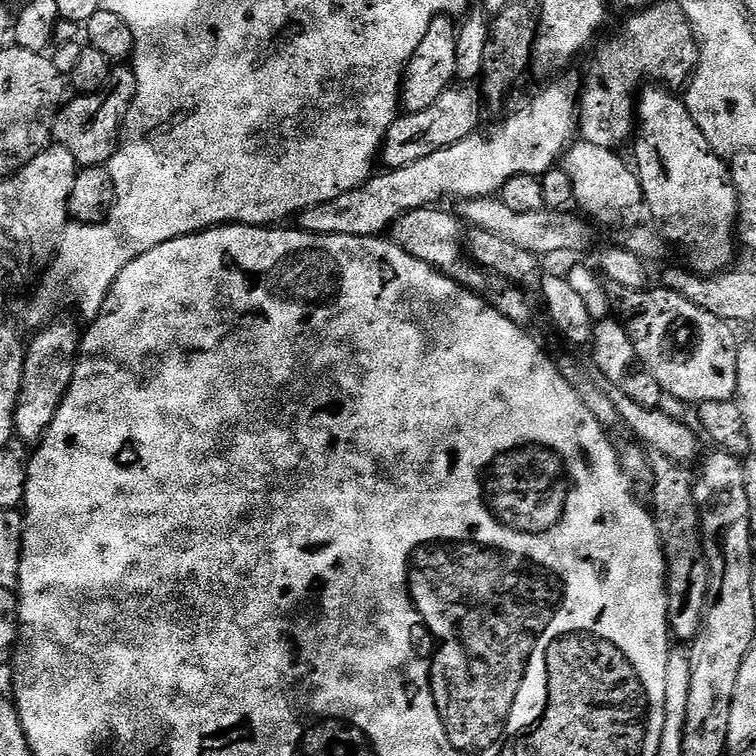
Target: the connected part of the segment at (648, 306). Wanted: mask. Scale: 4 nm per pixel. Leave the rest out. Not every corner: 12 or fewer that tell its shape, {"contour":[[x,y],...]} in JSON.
{"contour":[[606,284],[669,397],[736,395],[728,321],[672,288]]}

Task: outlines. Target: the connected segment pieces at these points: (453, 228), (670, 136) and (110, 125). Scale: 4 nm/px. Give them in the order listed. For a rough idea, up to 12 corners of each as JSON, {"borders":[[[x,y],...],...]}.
{"borders":[[[443,207],[408,212],[390,239],[528,326],[523,287],[472,261],[466,225]],[[644,86],[644,207],[687,267],[733,267],[740,197],[675,91]],[[131,66],[57,111],[52,139],[80,168],[107,165],[136,93]]]}

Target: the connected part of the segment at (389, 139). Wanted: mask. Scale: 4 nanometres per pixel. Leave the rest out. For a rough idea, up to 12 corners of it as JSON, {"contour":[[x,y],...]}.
{"contour":[[447,88],[387,125],[378,153],[402,170],[473,135],[482,92]]}

